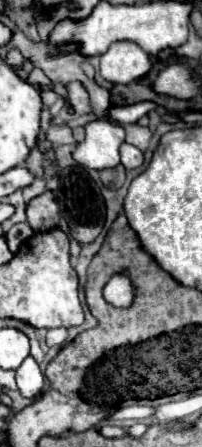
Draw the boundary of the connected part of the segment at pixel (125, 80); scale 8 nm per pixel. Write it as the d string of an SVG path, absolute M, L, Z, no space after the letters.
M126 40L114 42L114 44L108 48L108 52L100 56L100 74L102 74L102 78L106 78L106 80L112 82L112 84L130 84L130 82L142 78L142 76L150 70L150 66L152 66L152 64L150 64L150 60L148 60L148 54L146 54L138 44L126 42Z

